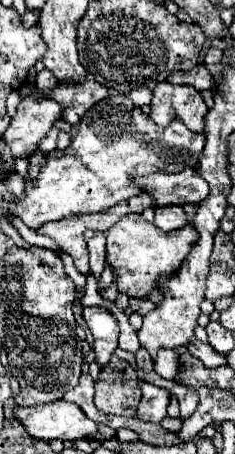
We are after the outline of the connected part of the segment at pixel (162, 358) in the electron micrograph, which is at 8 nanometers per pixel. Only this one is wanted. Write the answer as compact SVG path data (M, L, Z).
M159 350L155 360L155 372L165 380L175 380L175 376L181 372L179 354L175 350Z

